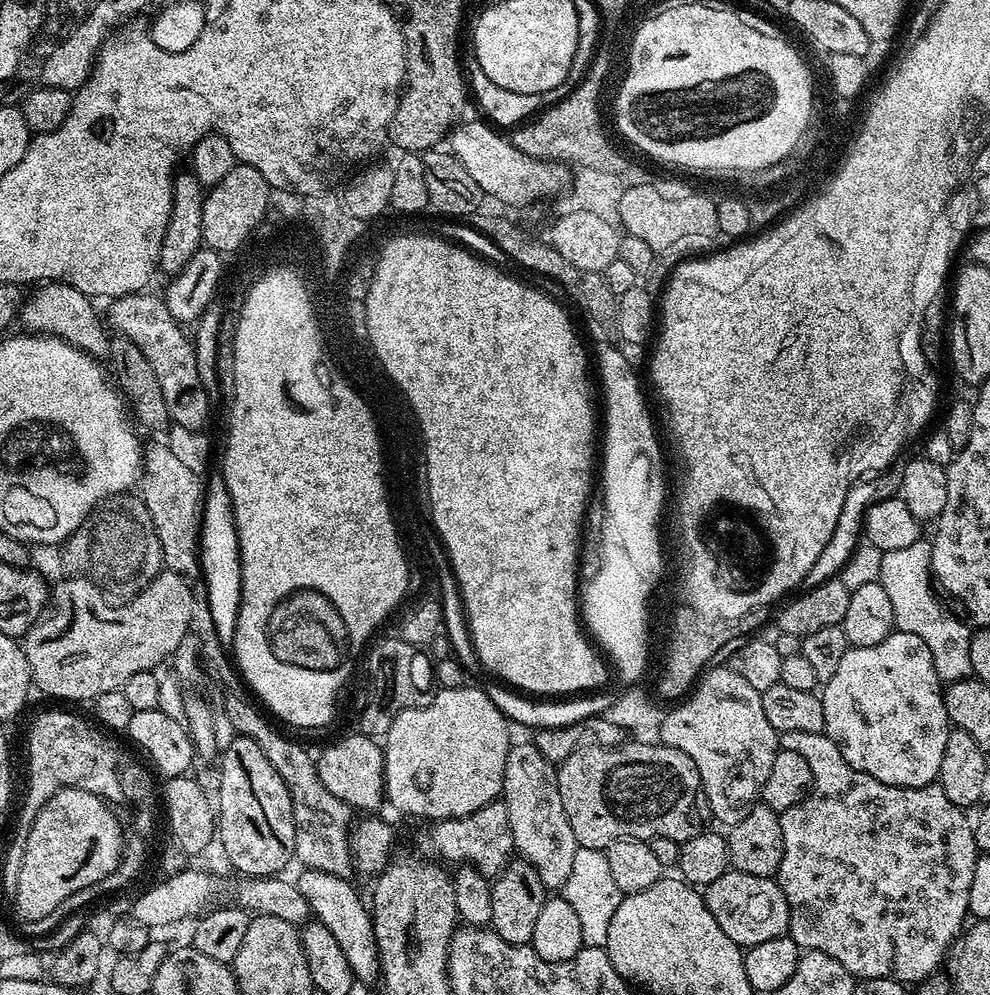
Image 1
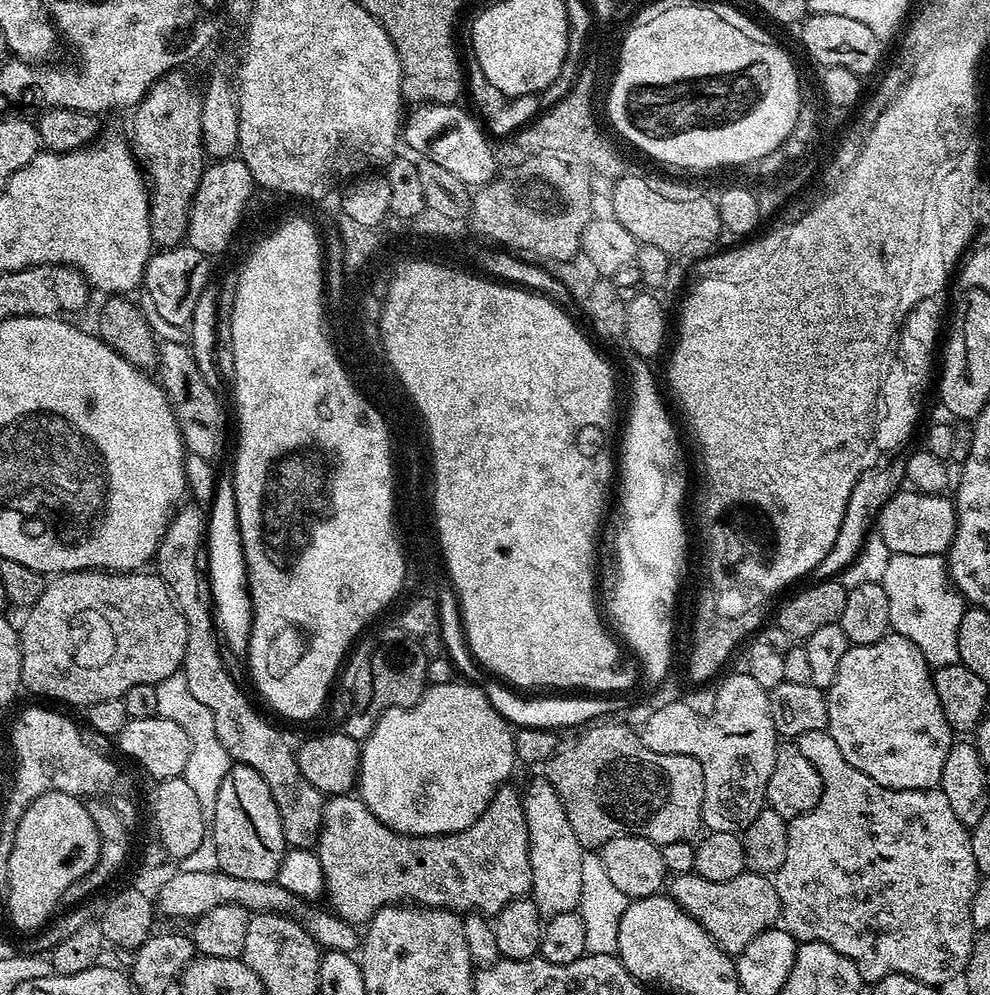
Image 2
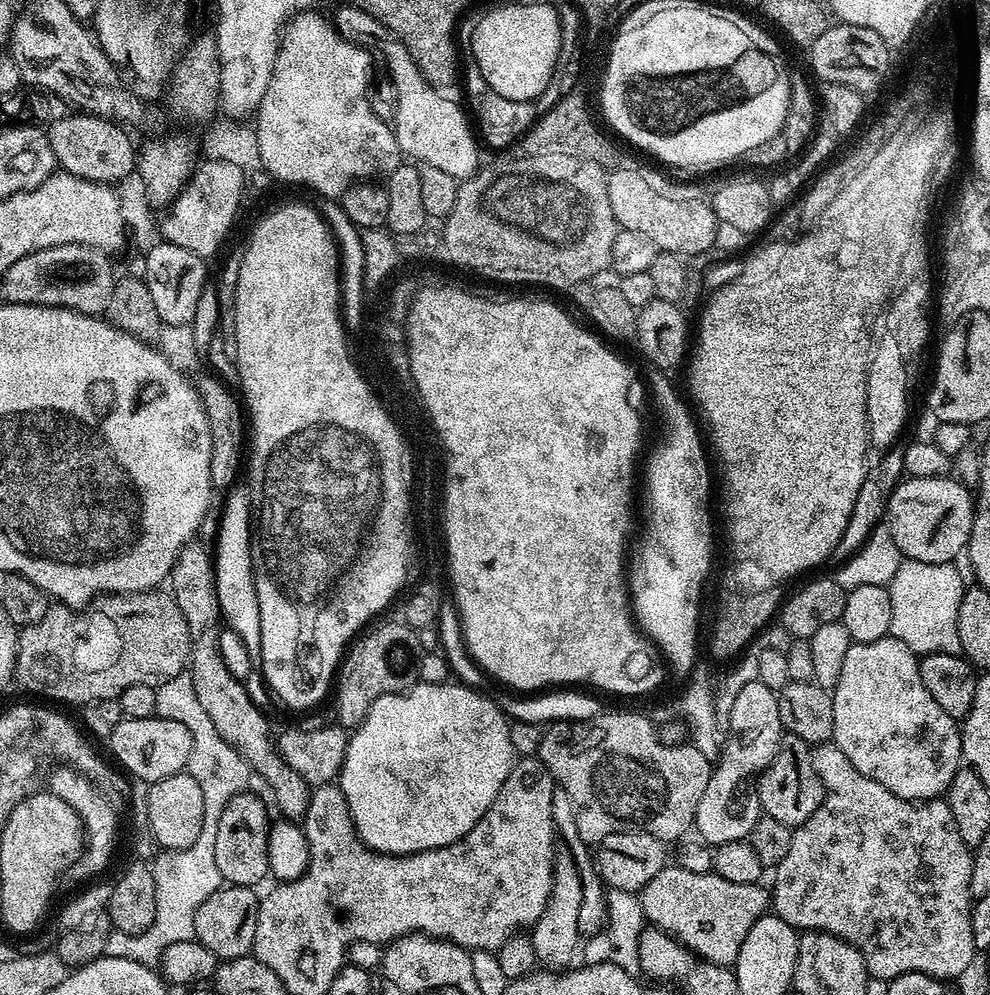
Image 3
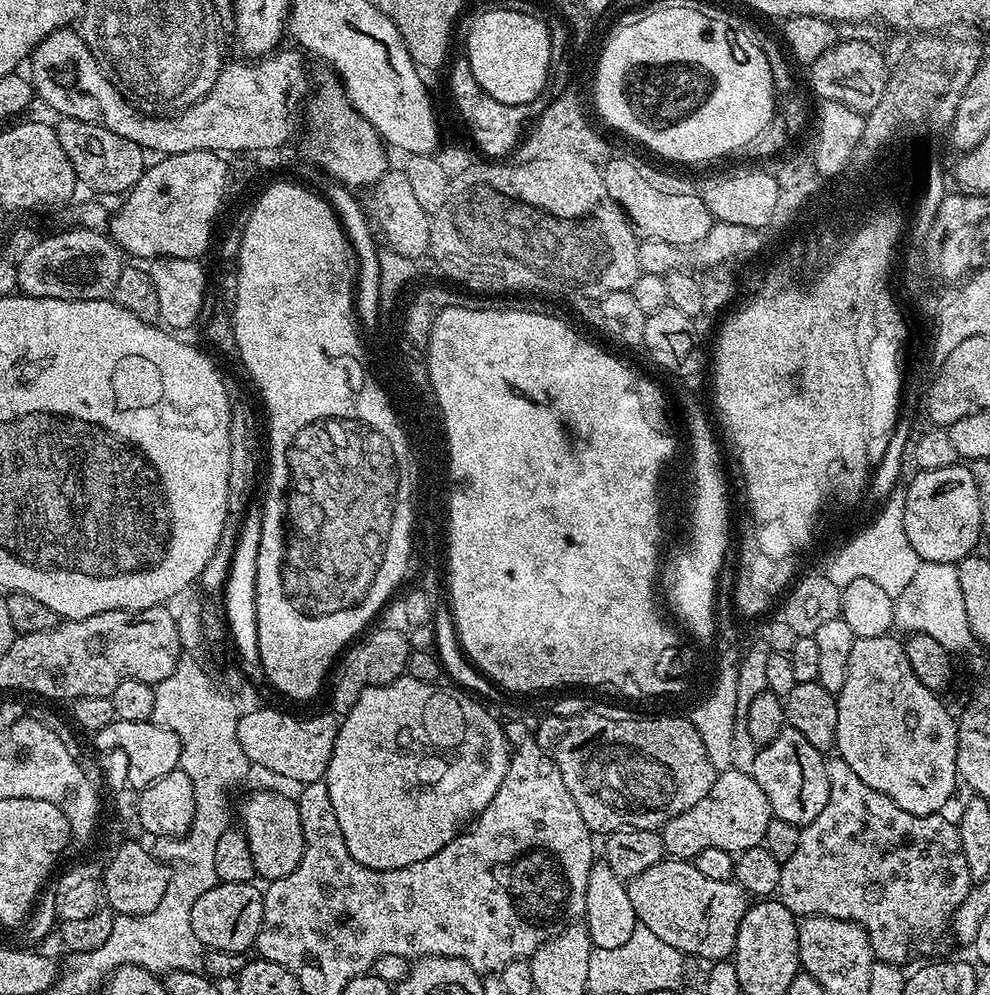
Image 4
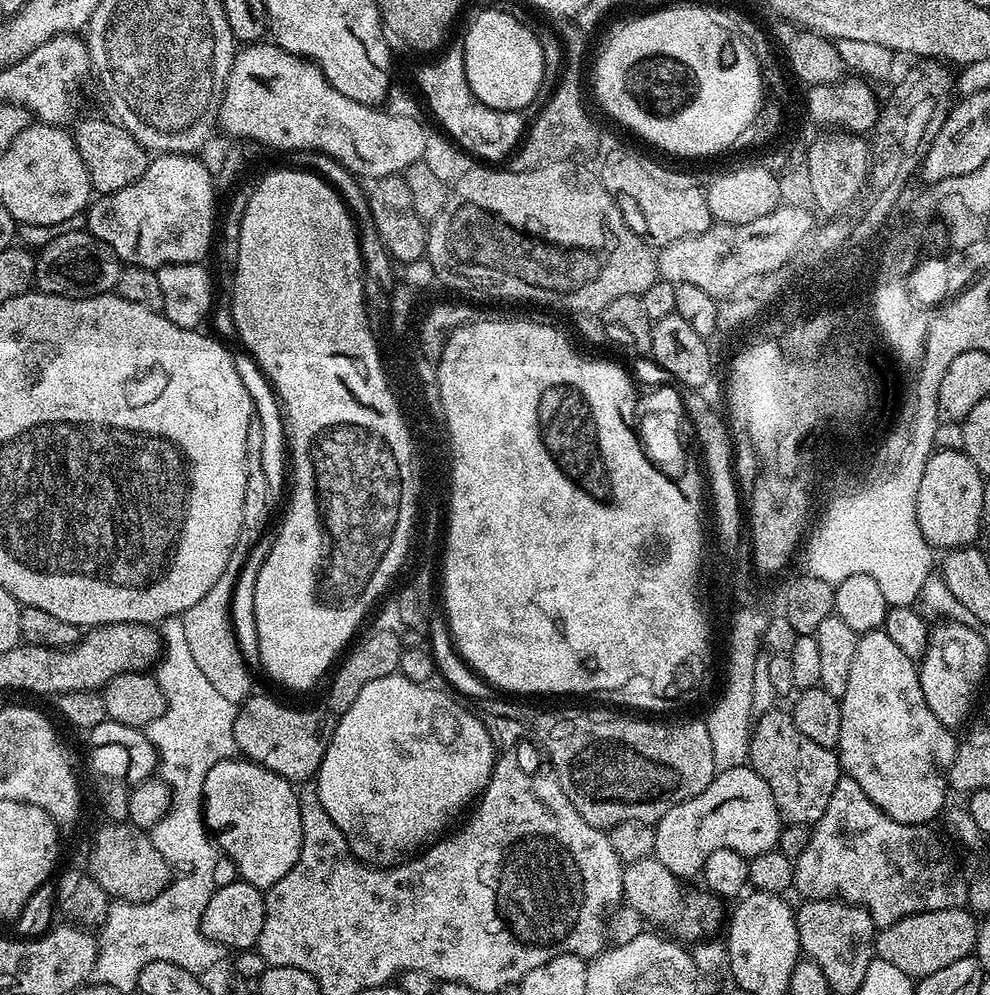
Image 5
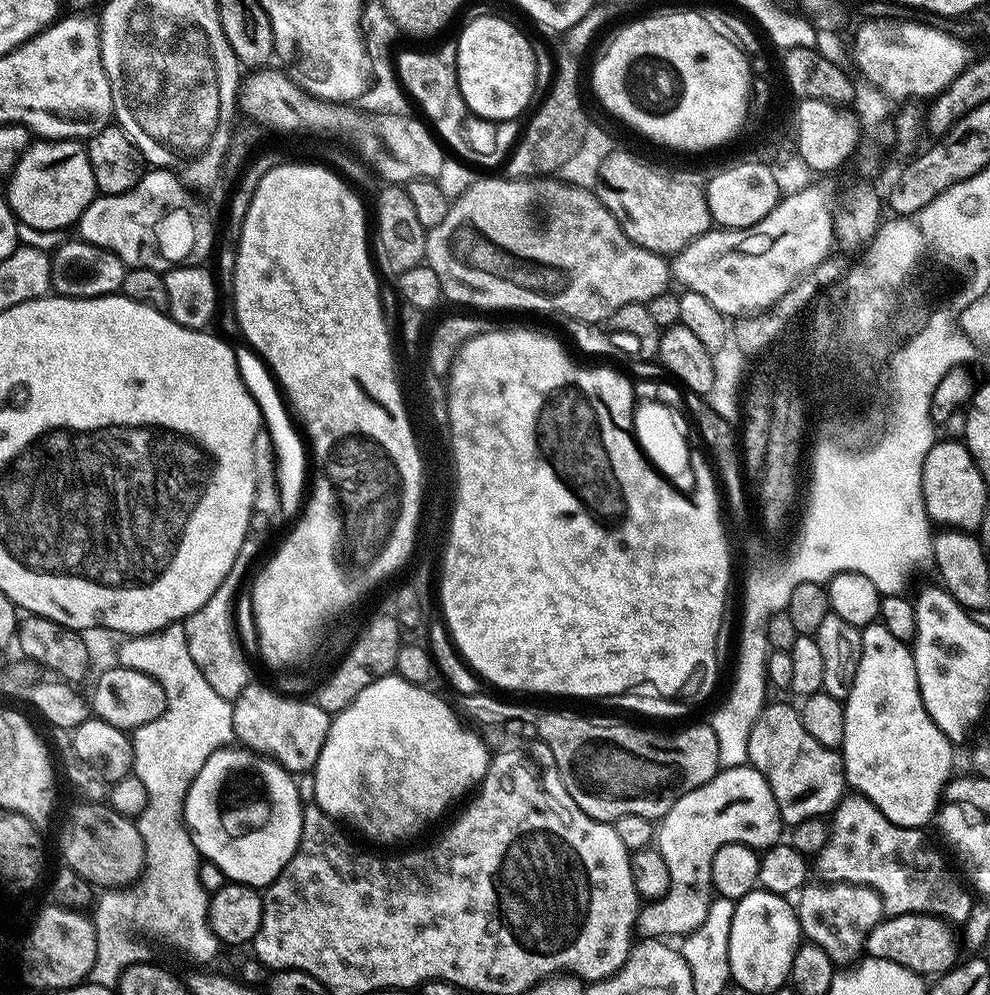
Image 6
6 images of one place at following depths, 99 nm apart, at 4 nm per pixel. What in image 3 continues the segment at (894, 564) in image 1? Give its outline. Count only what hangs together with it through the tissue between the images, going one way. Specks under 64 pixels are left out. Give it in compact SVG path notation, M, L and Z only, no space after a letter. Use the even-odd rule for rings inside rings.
M901 559L894 578L886 585L890 594L890 634L898 642L906 642L917 657L935 652L961 655L958 642L958 606L966 581L960 577L955 563L935 564Z

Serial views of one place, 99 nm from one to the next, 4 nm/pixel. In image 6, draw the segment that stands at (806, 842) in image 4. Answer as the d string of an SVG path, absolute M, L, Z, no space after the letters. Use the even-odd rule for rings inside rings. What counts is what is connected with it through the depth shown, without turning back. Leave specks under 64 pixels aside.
M859 794L845 795L836 806L836 811L830 816L828 844L815 857L814 868L820 871L819 876L826 882L841 882L843 884L864 884L873 888L884 902L884 910L888 916L901 916L923 912L939 916L941 920L952 926L962 926L966 918L970 918L970 910L974 896L965 885L956 881L954 873L948 869L948 864L928 845L925 833L918 828L900 828L886 814L882 814L869 800Z

